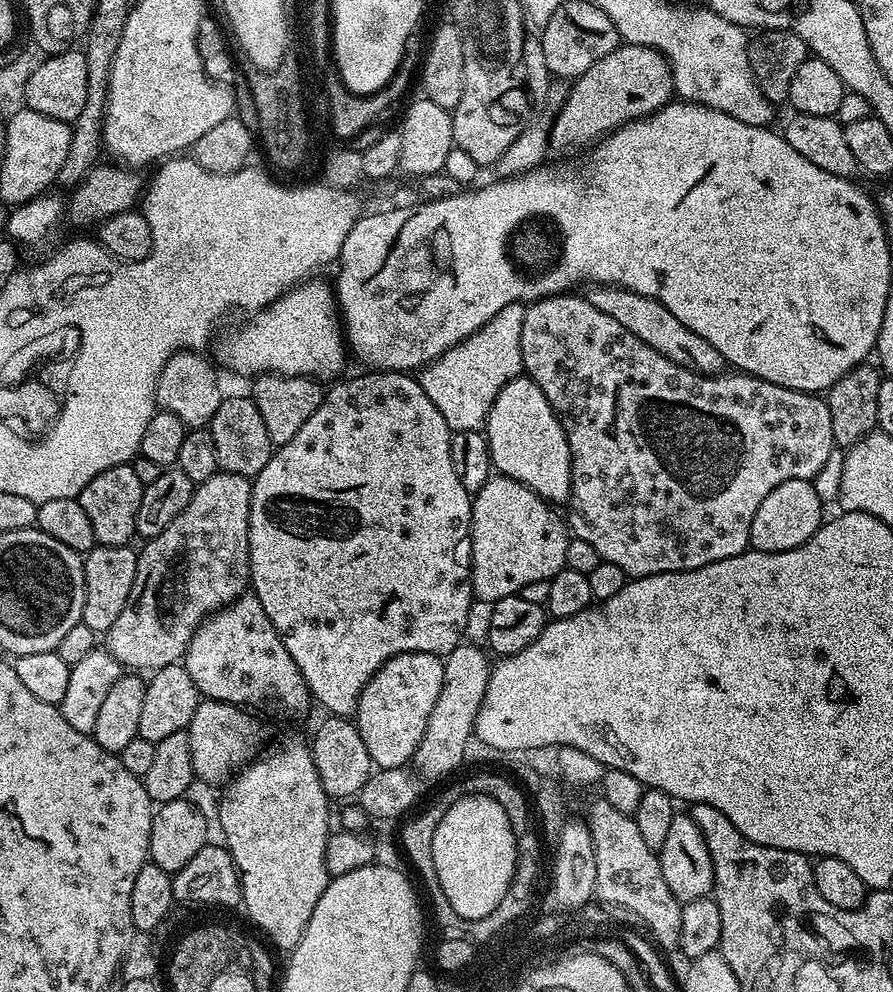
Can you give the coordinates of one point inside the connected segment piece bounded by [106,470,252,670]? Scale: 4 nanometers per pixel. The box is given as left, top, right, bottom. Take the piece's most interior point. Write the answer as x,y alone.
199,564

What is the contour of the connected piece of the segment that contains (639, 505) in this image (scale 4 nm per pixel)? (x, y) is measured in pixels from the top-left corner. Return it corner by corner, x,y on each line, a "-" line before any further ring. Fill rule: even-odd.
576,295
547,296
545,300
529,303
525,307
522,322
524,372
538,386
538,390
546,394
550,406
560,419
570,446
572,509
568,516
566,512
566,523
571,535
582,542
590,542
590,546
598,550
601,560
614,562
614,566
618,566
618,570
622,570
628,578
694,570
710,562
734,558
749,551
750,522
754,522
754,514
758,514
758,506
762,506
766,494
770,494
774,486
782,486
782,482
811,480
818,474
818,470
822,470
822,466
826,466
826,458
830,458
834,450
827,399
820,394
790,390
747,374
700,376
670,362
670,358
662,358
662,354
658,354
658,350
650,350
650,346
646,346
642,338
634,338
634,334
630,334
626,326
621,326
614,322
614,318
602,314
602,310
598,310
583,295

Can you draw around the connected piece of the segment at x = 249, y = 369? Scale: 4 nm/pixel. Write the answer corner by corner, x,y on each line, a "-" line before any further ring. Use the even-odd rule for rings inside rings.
309,278
285,292
279,300
257,311
249,324
244,324
233,336
224,336
216,348
215,359
240,376
255,378
261,374
277,376
339,377
344,368
346,337
342,317
331,283
323,284

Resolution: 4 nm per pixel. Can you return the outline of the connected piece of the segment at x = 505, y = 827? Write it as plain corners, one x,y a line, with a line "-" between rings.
467,796
449,804
442,822
434,830
434,870
438,874
440,889
448,892
456,911
466,916
481,916
499,900
500,893
508,883
512,866
512,844
518,837
506,818
506,810
489,796

